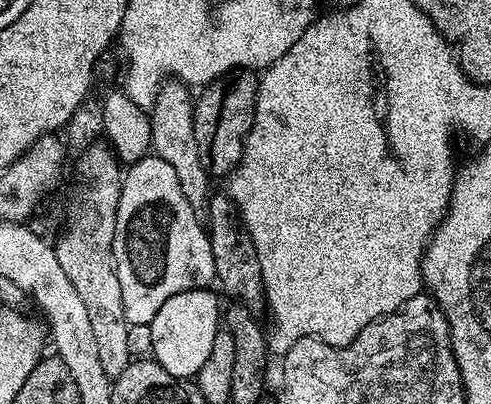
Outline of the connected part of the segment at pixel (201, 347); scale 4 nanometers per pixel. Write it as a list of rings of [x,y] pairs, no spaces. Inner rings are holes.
[[[204,288],[202,290],[186,290],[177,292],[177,296],[169,296],[165,304],[161,304],[161,312],[153,316],[150,328],[152,330],[152,346],[150,353],[154,361],[178,378],[188,380],[198,375],[201,364],[209,356],[213,348],[213,336],[221,328],[221,305],[220,295],[214,294],[214,289]]]

